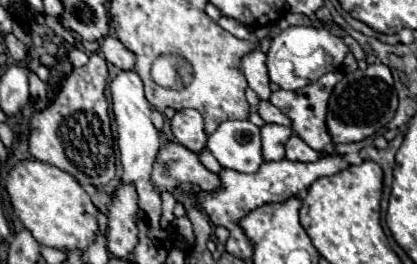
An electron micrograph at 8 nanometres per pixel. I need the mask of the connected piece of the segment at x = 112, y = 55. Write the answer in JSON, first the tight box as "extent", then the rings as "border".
{"extent":[103,37,135,71],"border":[[[107,37],[105,39],[103,55],[117,69],[123,69],[123,71],[133,71],[135,69],[135,55],[117,37]]]}

